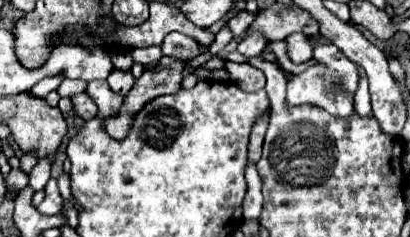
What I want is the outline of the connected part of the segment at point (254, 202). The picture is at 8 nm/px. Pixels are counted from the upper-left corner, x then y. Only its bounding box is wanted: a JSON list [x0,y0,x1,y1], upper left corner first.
[243,163,261,219]

